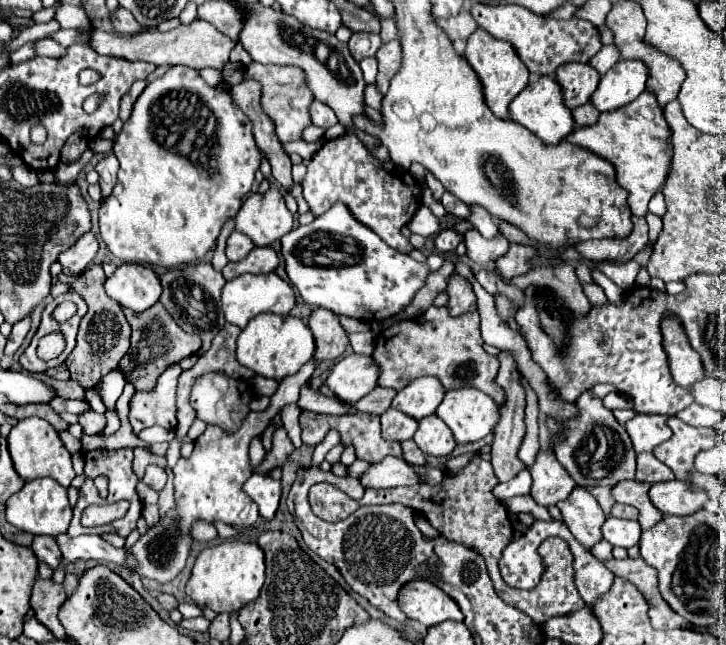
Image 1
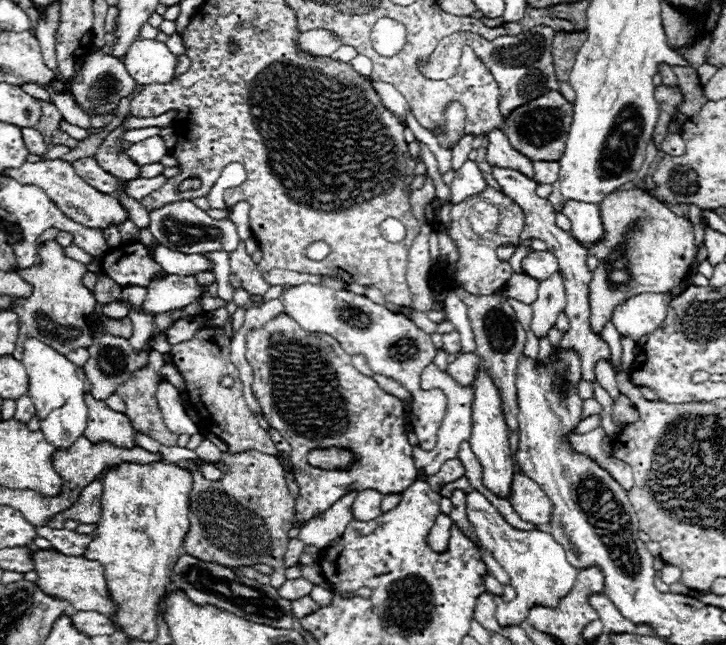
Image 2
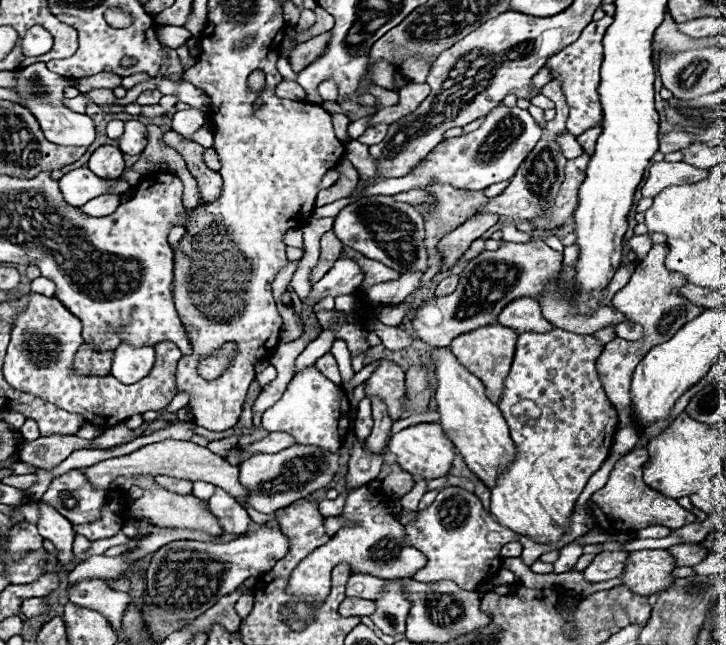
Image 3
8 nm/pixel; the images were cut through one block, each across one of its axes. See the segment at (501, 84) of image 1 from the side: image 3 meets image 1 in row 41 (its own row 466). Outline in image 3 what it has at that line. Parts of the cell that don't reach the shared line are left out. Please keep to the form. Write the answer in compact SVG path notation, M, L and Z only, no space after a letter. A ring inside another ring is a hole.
M434 348L430 354L432 370L436 376L436 402L440 412L440 424L444 426L444 432L456 446L456 450L462 454L466 466L488 486L492 488L500 468L504 468L514 458L514 446L508 432L508 426L498 410L496 404L492 404L486 394L482 382L470 374L458 358L454 358L450 348Z

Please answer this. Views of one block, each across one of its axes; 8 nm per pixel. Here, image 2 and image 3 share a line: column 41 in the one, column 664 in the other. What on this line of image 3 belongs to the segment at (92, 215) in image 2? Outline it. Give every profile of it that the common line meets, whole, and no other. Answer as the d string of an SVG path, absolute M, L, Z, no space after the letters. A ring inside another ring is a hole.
M656 162L650 166L648 178L642 186L642 196L654 198L658 192L662 192L666 186L676 186L676 184L688 184L688 182L698 182L706 178L708 170L694 168L686 162Z

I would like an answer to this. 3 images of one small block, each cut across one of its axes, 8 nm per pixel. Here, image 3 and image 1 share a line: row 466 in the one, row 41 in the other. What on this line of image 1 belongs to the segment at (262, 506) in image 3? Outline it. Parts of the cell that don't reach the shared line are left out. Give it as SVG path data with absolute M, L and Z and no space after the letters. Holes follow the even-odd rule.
M236 2L238 8L244 12L244 26L240 30L240 44L252 56L254 62L260 64L292 64L306 72L306 82L314 96L328 104L340 124L350 124L356 112L364 112L364 78L358 62L348 52L348 44L336 40L334 34L308 28L300 24L294 16L286 16L274 8L266 8L258 4L244 4Z

